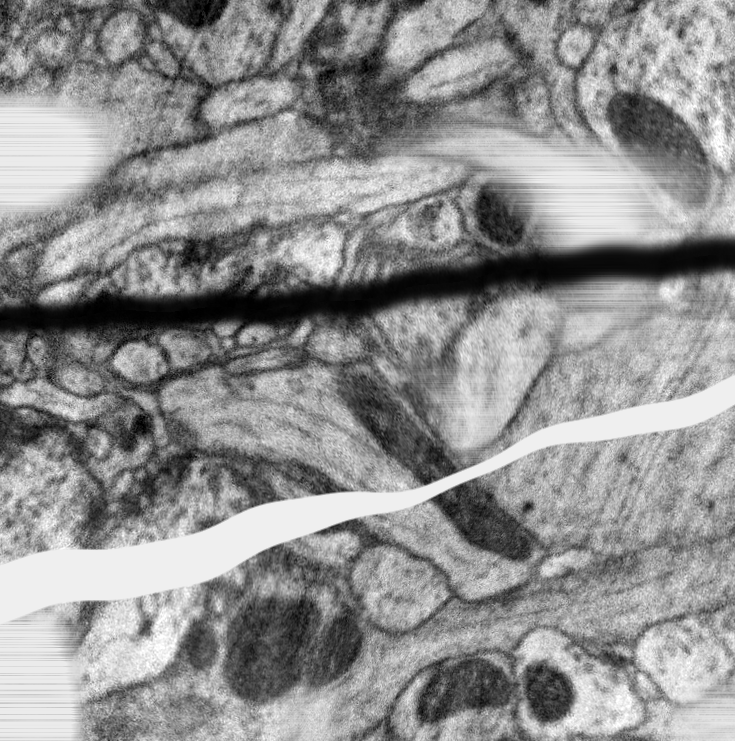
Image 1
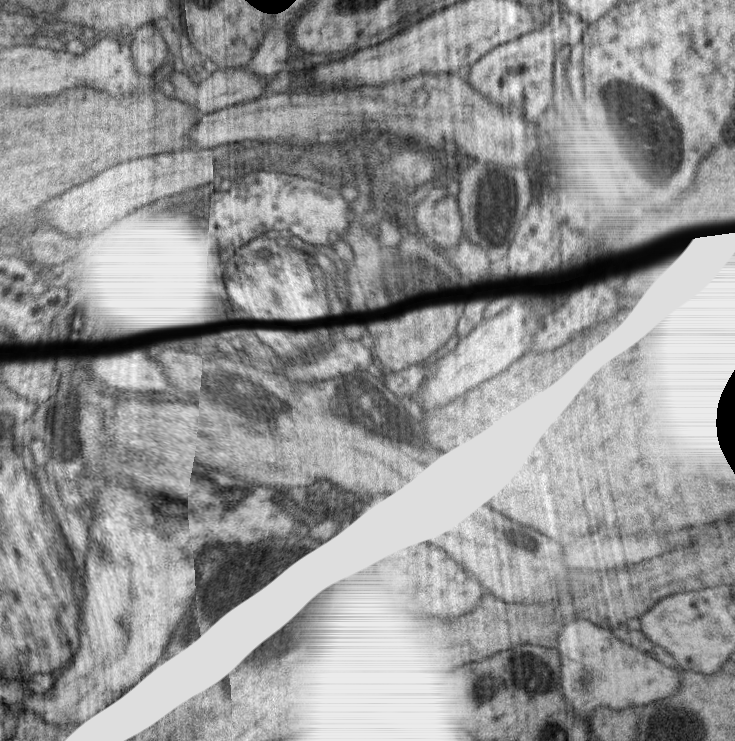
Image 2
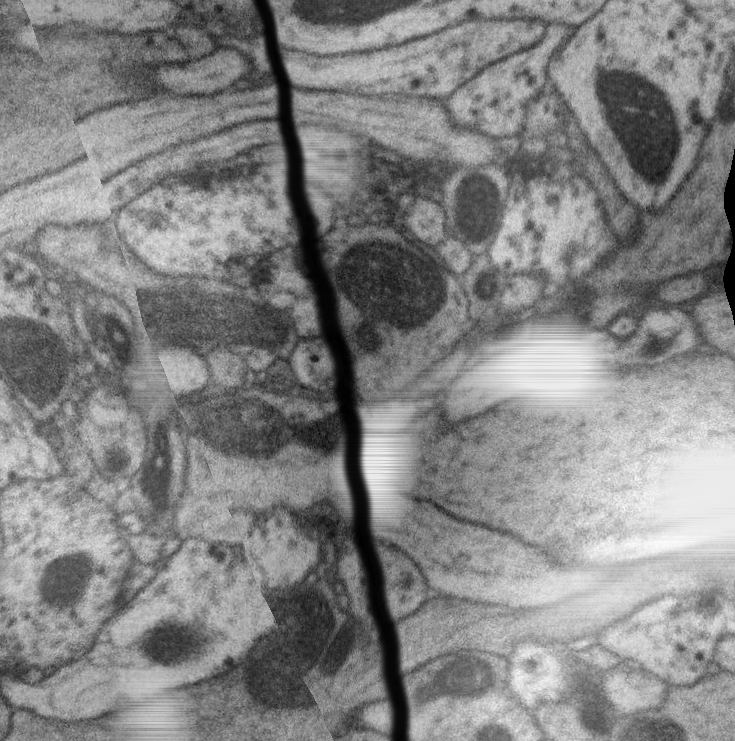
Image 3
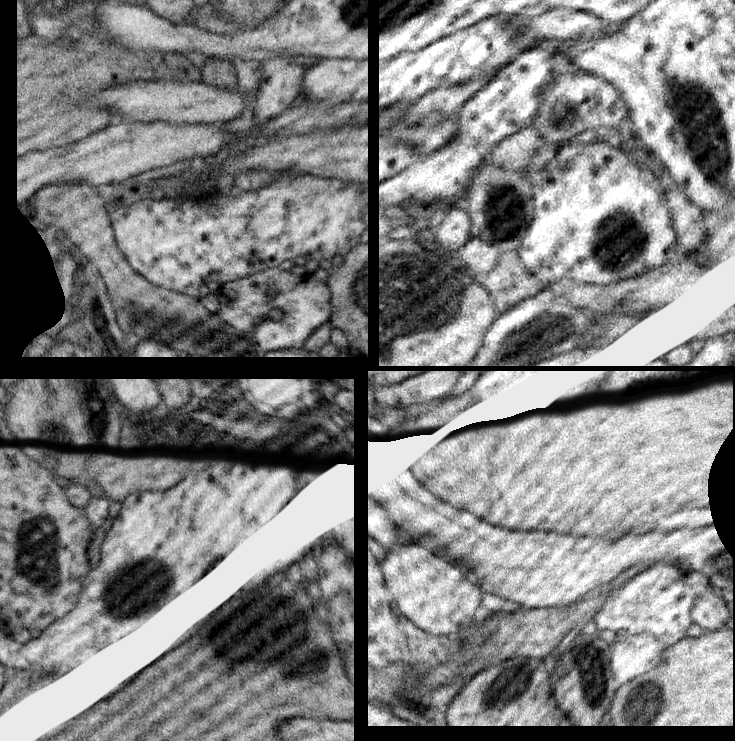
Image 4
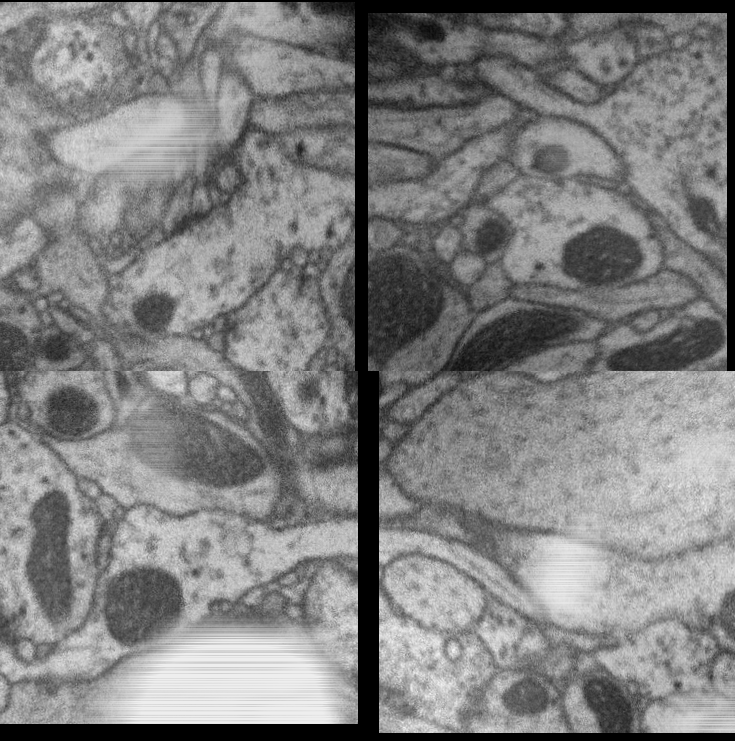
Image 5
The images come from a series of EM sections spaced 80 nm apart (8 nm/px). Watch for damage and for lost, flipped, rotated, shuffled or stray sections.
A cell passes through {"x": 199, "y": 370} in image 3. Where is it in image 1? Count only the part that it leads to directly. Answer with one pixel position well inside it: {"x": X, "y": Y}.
{"x": 138, "y": 363}

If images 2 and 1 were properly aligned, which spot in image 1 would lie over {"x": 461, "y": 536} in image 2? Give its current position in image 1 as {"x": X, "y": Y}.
{"x": 457, "y": 541}

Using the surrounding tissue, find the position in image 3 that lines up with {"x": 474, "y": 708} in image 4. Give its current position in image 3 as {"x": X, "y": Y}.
{"x": 420, "y": 695}

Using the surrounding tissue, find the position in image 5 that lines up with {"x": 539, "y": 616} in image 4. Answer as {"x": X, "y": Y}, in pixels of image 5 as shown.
{"x": 551, "y": 636}

